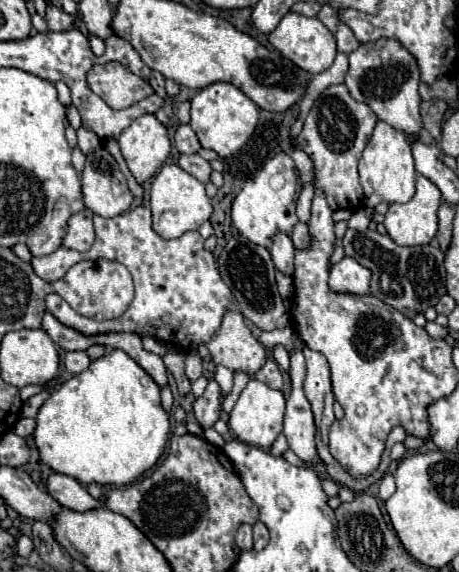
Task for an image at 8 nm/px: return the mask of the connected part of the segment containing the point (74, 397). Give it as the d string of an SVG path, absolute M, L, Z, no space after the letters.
M113 349L109 353L105 353L101 359L95 359L91 361L89 369L71 377L67 383L63 383L45 403L43 407L39 409L39 415L37 415L37 427L35 427L35 443L37 443L37 449L39 449L39 455L41 455L41 461L45 465L49 465L55 473L63 473L63 475L69 475L73 479L77 479L79 483L83 485L89 485L89 483L101 483L101 485L127 485L127 483L133 483L137 477L141 477L147 469L151 469L159 457L163 455L165 451L165 443L167 443L167 437L169 437L169 413L163 409L161 405L161 397L159 397L159 385L147 375L145 369L141 369L125 351L121 349Z

